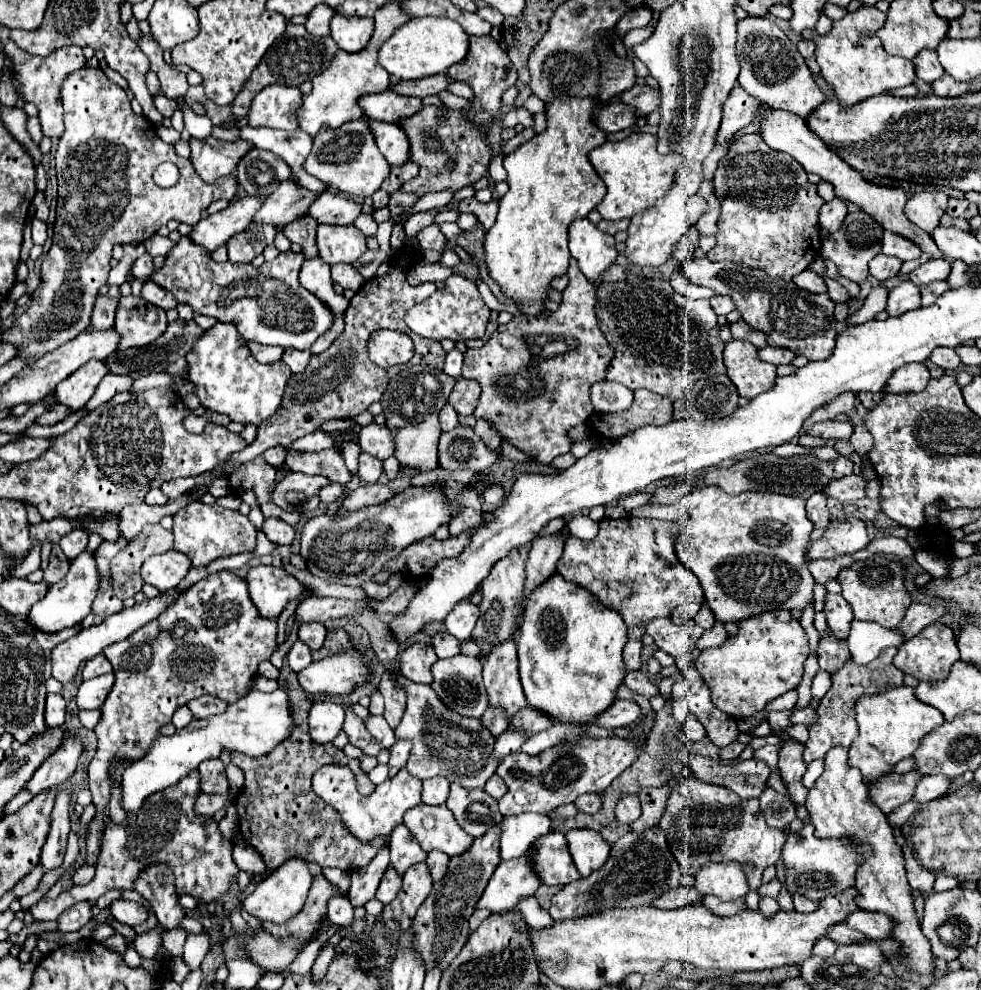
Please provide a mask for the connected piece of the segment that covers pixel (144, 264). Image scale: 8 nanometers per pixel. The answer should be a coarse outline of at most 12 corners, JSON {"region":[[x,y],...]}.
{"region":[[140,255],[132,267],[134,277],[148,277],[154,271],[152,255]]}

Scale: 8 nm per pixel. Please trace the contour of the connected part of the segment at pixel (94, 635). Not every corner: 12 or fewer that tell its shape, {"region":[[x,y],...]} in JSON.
{"region":[[178,593],[122,609],[52,651],[52,677],[76,675],[82,661],[156,619]]}

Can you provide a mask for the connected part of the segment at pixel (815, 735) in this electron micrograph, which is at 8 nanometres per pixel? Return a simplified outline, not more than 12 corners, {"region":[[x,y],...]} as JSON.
{"region":[[896,649],[846,661],[818,705],[806,765],[856,737],[858,697],[904,685]]}

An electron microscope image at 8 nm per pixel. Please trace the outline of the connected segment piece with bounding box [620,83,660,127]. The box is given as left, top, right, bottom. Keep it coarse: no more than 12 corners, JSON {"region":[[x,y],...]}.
{"region":[[634,85],[620,101],[636,113],[636,125],[646,125],[648,113],[660,107],[660,91]]}

